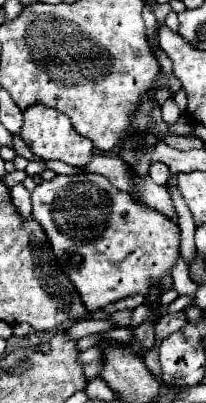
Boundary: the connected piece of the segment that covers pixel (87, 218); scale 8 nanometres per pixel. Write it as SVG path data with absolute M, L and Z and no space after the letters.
M75 174L61 176L39 184L33 190L33 218L41 224L57 262L69 276L71 284L77 288L77 294L85 302L85 310L93 312L105 308L109 302L121 300L131 294L147 294L149 286L159 282L163 290L173 288L171 272L177 260L177 248L181 242L181 230L177 224L167 220L157 210L147 204L137 204L123 190L117 190L105 176L99 174Z

